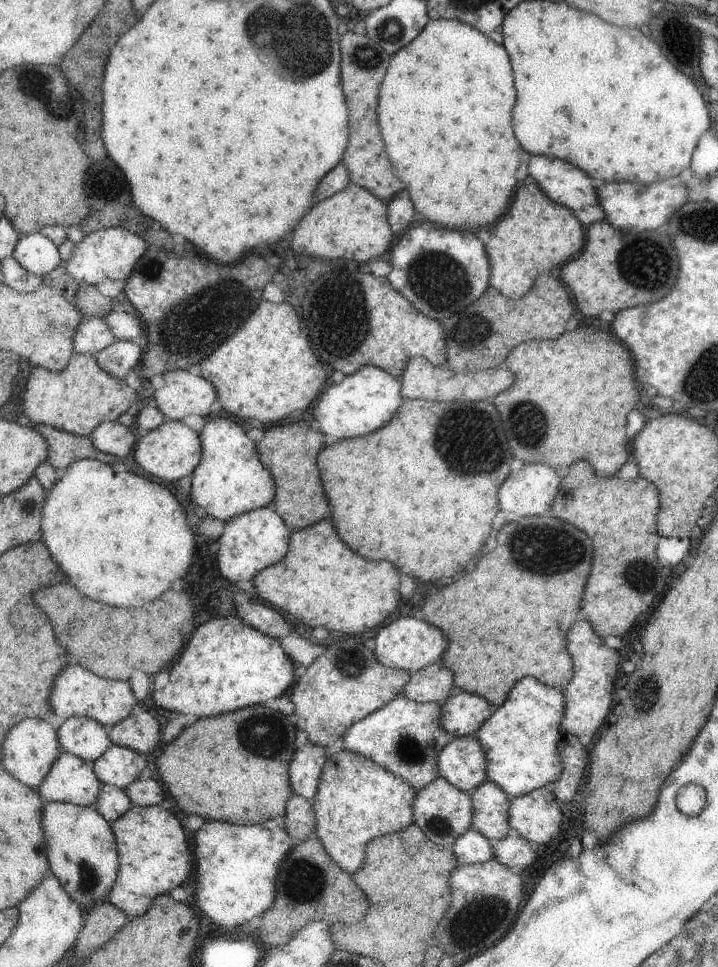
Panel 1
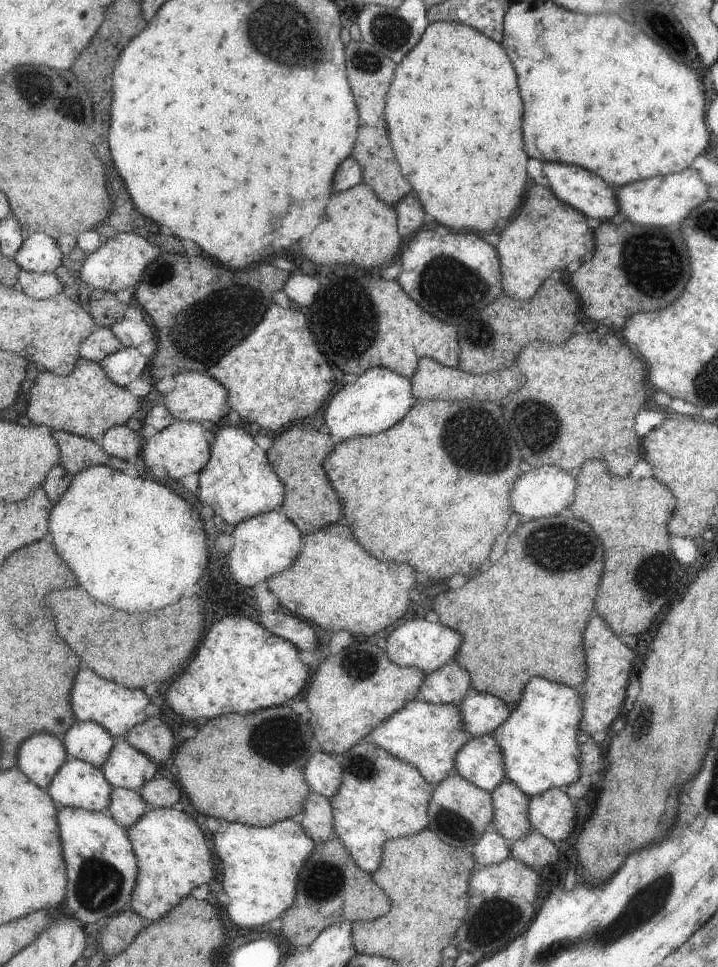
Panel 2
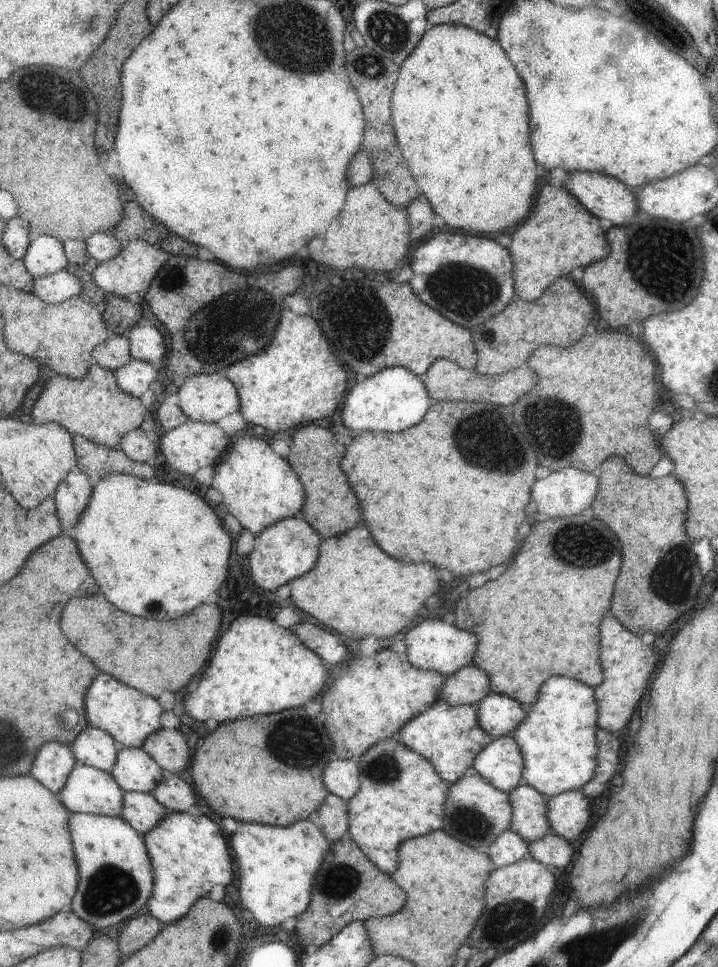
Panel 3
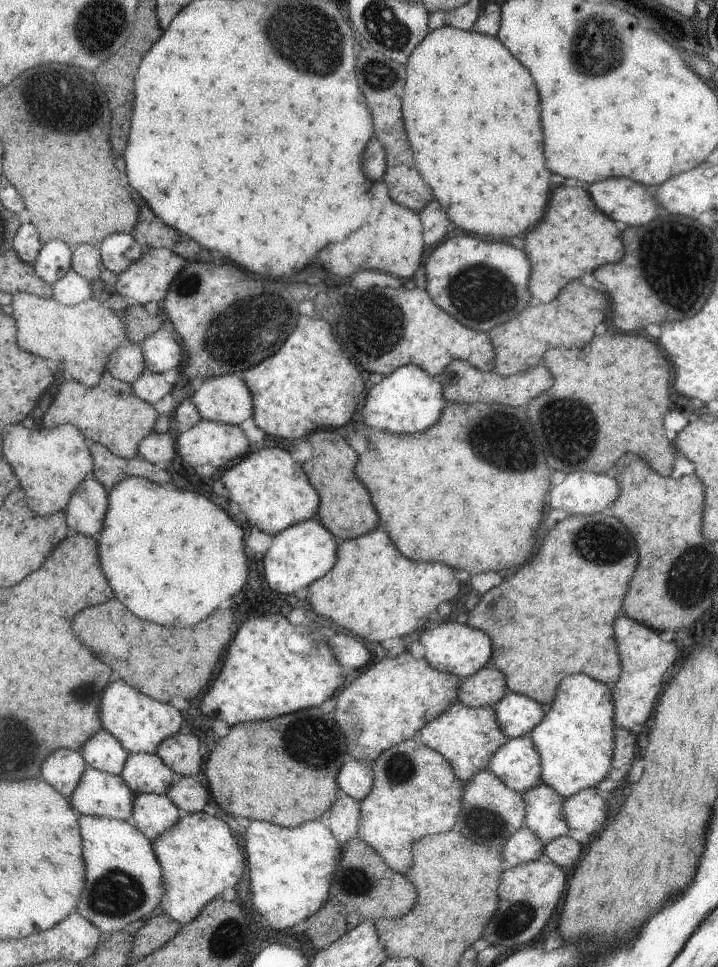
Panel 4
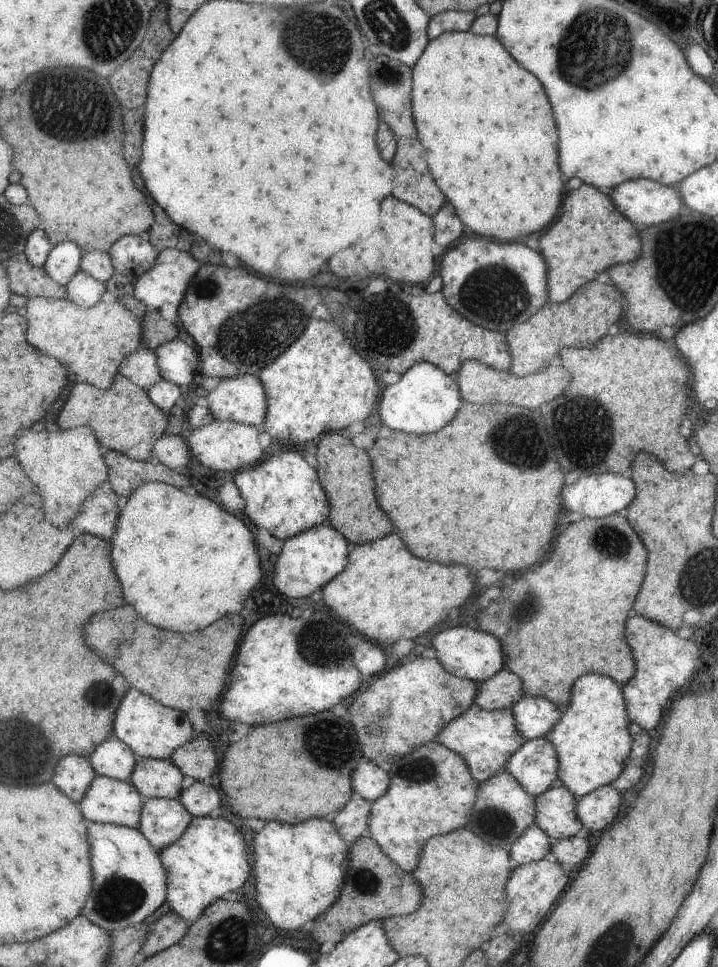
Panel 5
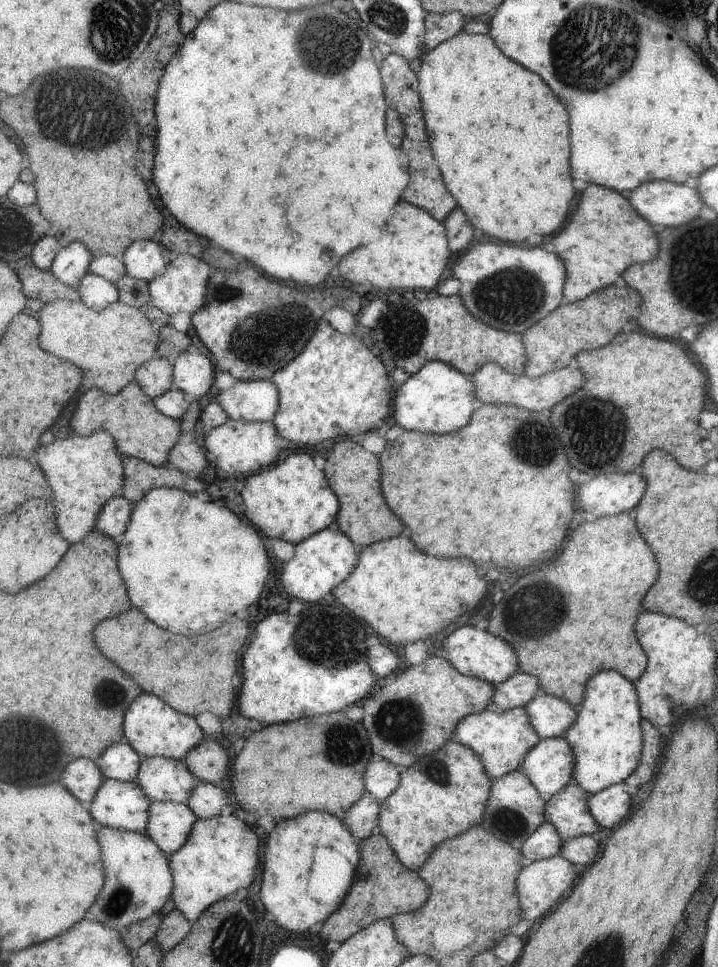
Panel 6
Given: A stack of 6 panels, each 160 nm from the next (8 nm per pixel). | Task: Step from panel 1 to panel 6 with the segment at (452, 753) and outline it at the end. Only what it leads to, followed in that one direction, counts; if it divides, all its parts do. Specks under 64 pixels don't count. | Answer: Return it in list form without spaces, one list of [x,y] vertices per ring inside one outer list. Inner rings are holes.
[[[564,736],[540,739],[519,766],[537,792],[544,797],[555,795],[572,778],[575,757]]]

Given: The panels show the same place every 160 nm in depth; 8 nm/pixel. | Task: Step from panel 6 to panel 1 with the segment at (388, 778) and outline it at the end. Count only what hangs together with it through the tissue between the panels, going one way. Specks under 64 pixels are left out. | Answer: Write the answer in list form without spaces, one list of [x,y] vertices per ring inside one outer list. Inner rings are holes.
[[[310,740],[296,750],[290,764],[290,779],[295,794],[308,799],[315,798],[328,758],[325,747]]]

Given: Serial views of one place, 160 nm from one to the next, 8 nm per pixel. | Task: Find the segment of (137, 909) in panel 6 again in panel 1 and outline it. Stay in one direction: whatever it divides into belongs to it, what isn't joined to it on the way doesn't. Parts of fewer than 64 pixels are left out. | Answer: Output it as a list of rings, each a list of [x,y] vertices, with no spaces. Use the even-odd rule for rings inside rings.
[[[48,801],[43,819],[48,840],[50,868],[64,889],[85,911],[107,902],[120,877],[120,852],[116,833],[95,806],[84,807],[73,803]]]

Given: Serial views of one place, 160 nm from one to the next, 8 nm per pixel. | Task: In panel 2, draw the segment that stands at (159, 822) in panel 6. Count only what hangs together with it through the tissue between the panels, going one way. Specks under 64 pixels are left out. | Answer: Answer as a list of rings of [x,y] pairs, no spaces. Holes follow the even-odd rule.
[[[114,787],[108,812],[117,819],[119,824],[130,829],[149,810],[151,810],[149,803],[139,791],[125,787]]]

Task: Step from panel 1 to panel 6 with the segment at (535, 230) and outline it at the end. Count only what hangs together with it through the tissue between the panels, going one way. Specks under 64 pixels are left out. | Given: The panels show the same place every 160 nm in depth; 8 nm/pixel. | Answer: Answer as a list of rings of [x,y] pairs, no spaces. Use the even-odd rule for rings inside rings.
[[[587,186],[585,192],[565,228],[549,242],[553,244],[553,252],[565,260],[565,268],[569,268],[563,292],[565,302],[575,302],[603,286],[613,285],[629,264],[651,262],[657,256],[657,240],[651,226],[627,199],[603,186]]]

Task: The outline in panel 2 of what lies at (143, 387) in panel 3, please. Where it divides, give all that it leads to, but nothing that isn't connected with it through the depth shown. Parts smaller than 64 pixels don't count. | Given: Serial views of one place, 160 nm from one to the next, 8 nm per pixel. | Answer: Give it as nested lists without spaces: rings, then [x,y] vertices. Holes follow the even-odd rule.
[[[123,347],[116,353],[106,356],[100,365],[109,378],[122,387],[129,386],[135,378],[147,377],[152,358],[137,347]]]

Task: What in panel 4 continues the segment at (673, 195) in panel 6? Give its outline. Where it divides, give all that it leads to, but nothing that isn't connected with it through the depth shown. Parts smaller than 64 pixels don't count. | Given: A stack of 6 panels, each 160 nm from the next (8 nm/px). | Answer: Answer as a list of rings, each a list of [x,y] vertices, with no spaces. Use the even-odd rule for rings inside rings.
[[[609,177],[595,181],[587,187],[586,191],[601,212],[613,220],[620,220],[627,227],[647,224],[657,216],[657,210],[661,210],[651,188],[625,177]]]

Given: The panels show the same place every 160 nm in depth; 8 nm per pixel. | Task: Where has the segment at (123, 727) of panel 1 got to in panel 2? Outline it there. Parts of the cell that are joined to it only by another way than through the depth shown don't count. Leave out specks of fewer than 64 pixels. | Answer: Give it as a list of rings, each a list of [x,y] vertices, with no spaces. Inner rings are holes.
[[[148,718],[143,724],[130,729],[121,740],[129,741],[135,748],[148,754],[158,765],[175,754],[175,734],[169,724],[159,718]]]

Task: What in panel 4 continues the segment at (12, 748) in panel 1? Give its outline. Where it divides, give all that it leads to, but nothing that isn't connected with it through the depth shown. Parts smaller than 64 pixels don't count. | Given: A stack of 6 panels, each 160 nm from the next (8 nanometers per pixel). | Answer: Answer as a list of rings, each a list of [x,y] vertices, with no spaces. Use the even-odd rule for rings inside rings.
[[[59,749],[49,755],[42,770],[42,778],[52,784],[63,796],[71,798],[89,764],[82,751]]]

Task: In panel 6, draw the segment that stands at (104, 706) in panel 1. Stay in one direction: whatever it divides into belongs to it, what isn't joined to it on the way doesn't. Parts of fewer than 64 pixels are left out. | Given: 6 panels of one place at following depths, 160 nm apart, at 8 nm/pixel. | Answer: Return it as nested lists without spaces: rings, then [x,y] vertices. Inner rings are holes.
[[[143,694],[133,700],[125,714],[124,734],[125,740],[144,758],[165,757],[181,761],[184,761],[185,756],[188,756],[206,736],[204,729],[197,724],[193,716],[177,712],[161,698],[151,694]]]

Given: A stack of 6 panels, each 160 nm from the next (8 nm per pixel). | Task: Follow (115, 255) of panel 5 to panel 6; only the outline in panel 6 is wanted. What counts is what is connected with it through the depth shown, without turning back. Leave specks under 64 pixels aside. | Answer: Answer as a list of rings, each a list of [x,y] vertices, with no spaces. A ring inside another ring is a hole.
[[[137,240],[122,257],[129,276],[149,282],[165,274],[175,258],[175,253],[155,240]]]

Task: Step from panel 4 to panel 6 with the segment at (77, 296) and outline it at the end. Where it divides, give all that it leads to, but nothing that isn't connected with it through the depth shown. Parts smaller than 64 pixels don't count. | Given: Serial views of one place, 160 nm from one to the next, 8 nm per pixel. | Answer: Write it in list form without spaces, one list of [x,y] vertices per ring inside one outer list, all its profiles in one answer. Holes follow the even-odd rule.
[[[89,273],[78,287],[81,293],[81,301],[89,305],[89,308],[103,310],[119,301],[119,288],[116,283],[105,280],[105,277],[97,273]]]

